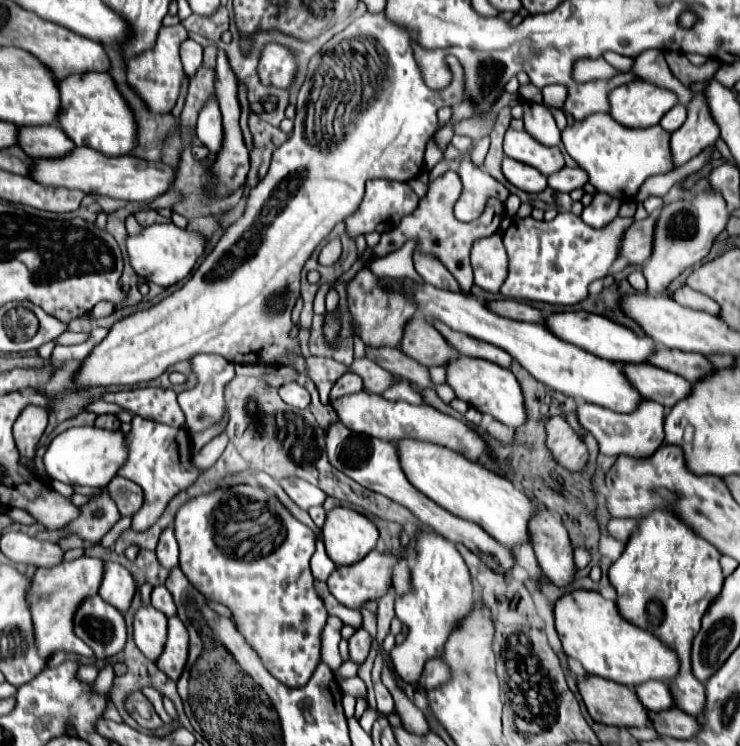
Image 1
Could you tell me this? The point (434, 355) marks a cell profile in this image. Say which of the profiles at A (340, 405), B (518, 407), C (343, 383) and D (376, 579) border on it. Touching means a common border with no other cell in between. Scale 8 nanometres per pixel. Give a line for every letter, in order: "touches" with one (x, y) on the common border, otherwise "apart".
A: apart
B: touches (454, 359)
C: apart
D: apart

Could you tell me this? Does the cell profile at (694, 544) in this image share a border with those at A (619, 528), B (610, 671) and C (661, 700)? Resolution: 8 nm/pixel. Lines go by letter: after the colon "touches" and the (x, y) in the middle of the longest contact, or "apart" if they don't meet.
A: touches (632, 532)
B: touches (654, 635)
C: touches (673, 694)

